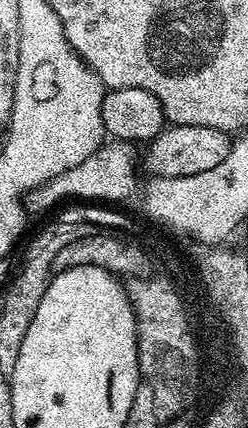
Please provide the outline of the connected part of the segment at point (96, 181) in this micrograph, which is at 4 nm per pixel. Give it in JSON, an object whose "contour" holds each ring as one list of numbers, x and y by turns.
{"contour":[[108,139,101,144,95,153,91,153,82,163,62,171,45,185,31,190,26,197,26,205,34,214,44,213,55,207,67,197,77,197,80,203,118,203,124,201,136,189,136,165,138,169,138,149,131,141]]}

